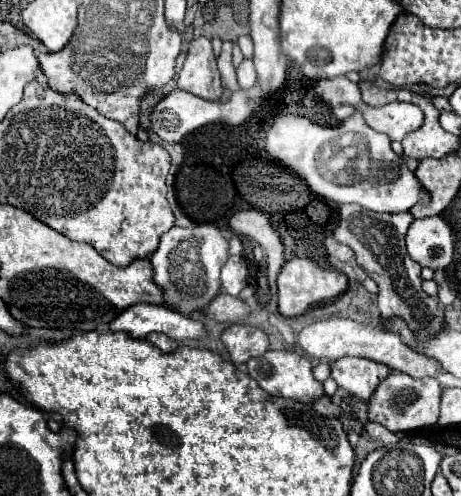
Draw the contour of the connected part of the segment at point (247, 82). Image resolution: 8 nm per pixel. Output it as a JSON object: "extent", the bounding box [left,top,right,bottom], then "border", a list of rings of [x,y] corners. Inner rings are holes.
{"extent":[236,60,254,88],"border":[[[244,60],[244,62],[238,66],[236,76],[238,76],[240,88],[252,88],[252,86],[254,86],[254,62],[252,62],[252,60]]]}

